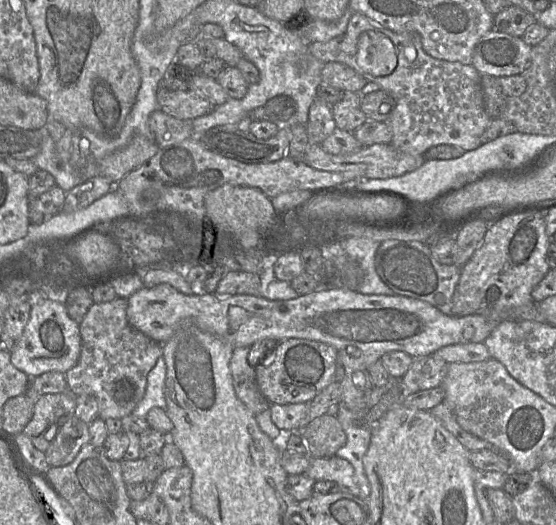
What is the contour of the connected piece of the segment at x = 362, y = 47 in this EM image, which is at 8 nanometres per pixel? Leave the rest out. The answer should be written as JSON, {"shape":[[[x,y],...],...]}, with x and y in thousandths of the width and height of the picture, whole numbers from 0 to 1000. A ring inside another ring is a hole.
{"shape":[[[680,59],[653,61],[642,80],[642,120],[673,145],[694,145],[714,128],[714,95],[705,78]]]}

